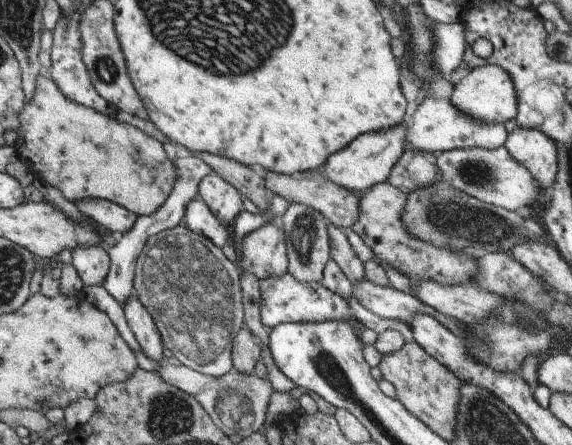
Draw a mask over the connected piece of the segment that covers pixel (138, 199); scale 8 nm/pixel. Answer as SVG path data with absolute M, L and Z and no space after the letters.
M41 71L37 75L37 78L35 79L35 92L33 92L33 98L31 98L29 102L24 101L21 112L17 114L17 120L19 120L19 128L16 132L23 139L23 142L21 142L21 144L19 144L19 148L17 148L17 154L20 152L19 159L23 162L23 164L25 164L25 166L27 166L34 178L41 178L40 181L42 183L46 181L51 186L59 189L59 192L61 192L61 194L63 194L63 196L69 200L69 202L79 202L81 198L83 198L83 200L97 198L113 202L113 204L117 204L125 208L125 210L136 214L137 216L148 215L153 214L153 212L155 212L163 204L163 202L165 202L165 198L167 198L171 190L173 190L173 184L175 184L176 177L176 168L165 155L161 143L153 138L150 138L148 135L145 135L141 130L133 127L133 125L122 123L121 121L118 122L109 116L95 112L95 110L92 108L87 108L81 106L80 104L75 104L75 102L72 100L67 100L67 98L65 98L65 96L59 92L57 85L53 82L53 80L51 80L49 73Z

